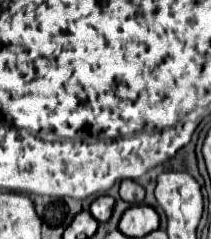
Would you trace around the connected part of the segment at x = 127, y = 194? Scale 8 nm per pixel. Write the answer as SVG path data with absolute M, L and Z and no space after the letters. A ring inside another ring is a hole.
M122 181L120 185L120 197L132 205L140 205L144 199L144 187L136 181Z

